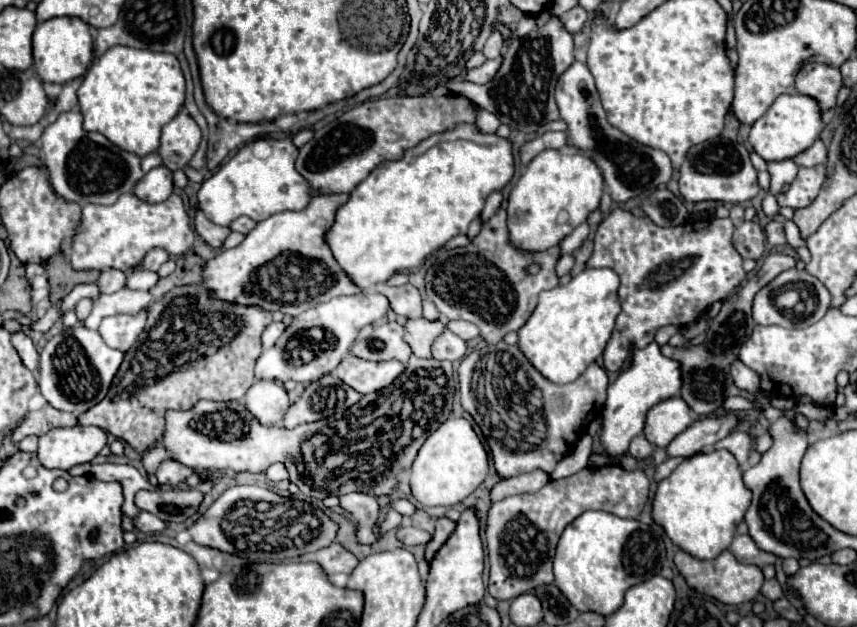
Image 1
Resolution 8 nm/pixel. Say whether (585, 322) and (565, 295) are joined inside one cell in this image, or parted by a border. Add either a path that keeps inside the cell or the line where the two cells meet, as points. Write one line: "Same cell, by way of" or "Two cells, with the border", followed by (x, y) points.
Same cell, by way of (582, 304)

